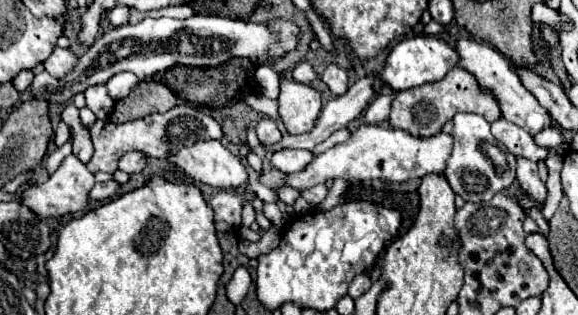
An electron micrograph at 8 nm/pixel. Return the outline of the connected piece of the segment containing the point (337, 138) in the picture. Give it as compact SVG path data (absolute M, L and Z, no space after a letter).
M339 129L339 131L335 131L327 141L323 141L321 145L317 145L311 153L313 153L313 155L319 155L319 153L323 153L323 151L327 151L327 149L339 145L339 143L345 143L347 139L349 139L349 129Z

